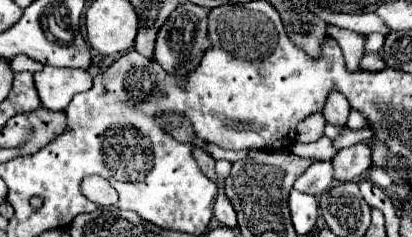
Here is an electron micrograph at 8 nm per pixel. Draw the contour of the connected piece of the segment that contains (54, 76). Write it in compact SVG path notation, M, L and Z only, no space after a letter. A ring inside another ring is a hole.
M47 65L35 73L41 105L51 111L63 111L75 93L87 91L91 85L91 75L85 69L59 69Z

